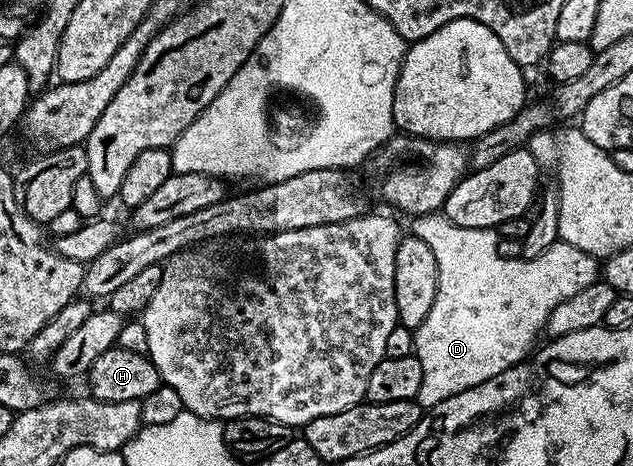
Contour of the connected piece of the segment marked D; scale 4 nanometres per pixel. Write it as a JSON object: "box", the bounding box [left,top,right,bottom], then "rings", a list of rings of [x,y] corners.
{"box":[410,212,601,408],"rings":[[[442,212],[417,214],[410,222],[410,233],[425,240],[437,260],[437,296],[433,308],[429,308],[429,316],[413,332],[414,355],[421,360],[421,388],[415,401],[424,408],[441,404],[441,400],[449,400],[449,396],[457,396],[457,392],[465,392],[477,384],[485,384],[485,380],[493,380],[493,376],[524,361],[540,341],[539,334],[541,338],[553,308],[601,278],[600,259],[562,240],[545,248],[541,256],[503,258],[499,251],[500,236],[494,229],[461,228],[461,224],[453,224]]]}

